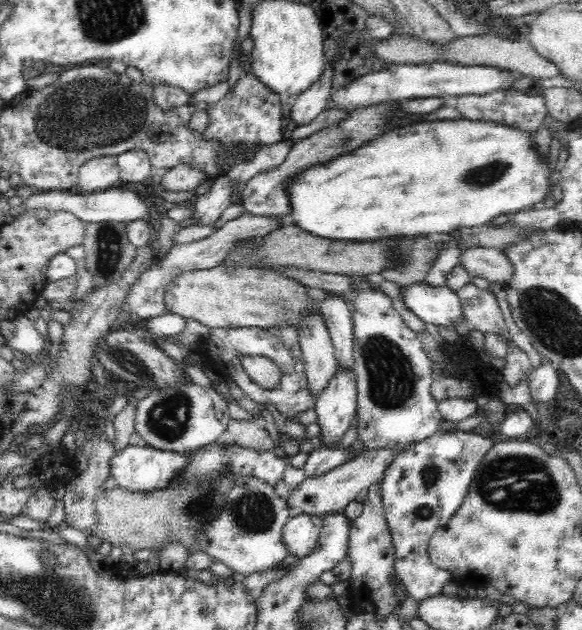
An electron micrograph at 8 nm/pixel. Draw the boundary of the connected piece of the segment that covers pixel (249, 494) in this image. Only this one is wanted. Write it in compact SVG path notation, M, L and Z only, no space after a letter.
M239 476L227 496L227 504L219 512L219 516L215 516L215 522L207 520L207 526L194 535L197 535L198 546L205 554L213 556L215 561L223 562L235 573L246 577L254 572L277 569L278 566L281 567L285 558L291 555L282 541L282 530L290 517L291 510L288 505L273 491L270 484L264 483L256 476Z

